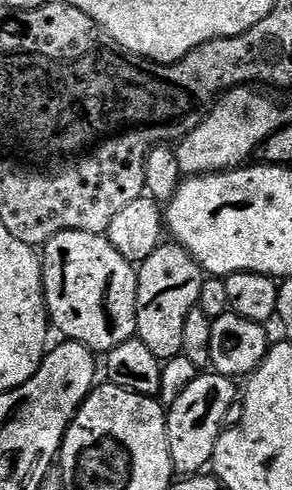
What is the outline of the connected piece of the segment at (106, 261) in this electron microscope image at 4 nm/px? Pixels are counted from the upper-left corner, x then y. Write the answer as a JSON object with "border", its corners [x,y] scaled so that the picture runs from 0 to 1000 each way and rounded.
{"border":[[[216,471],[188,480],[147,502],[147,522],[140,524],[140,567],[154,588],[154,624],[168,629],[168,653],[178,669],[195,671],[212,682],[212,690],[240,696],[267,696],[274,704],[291,704],[325,724],[370,724],[394,708],[421,700],[459,694],[469,686],[469,549],[408,516],[408,512],[373,492],[370,482],[339,476],[288,476],[284,471]]]}

